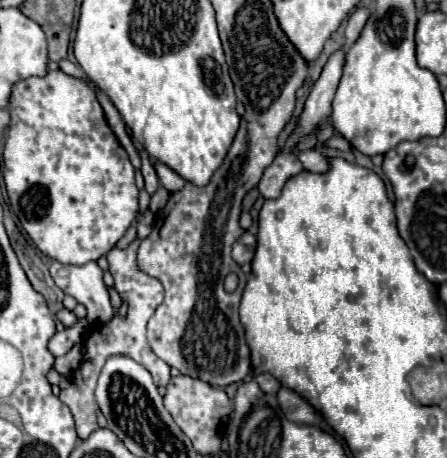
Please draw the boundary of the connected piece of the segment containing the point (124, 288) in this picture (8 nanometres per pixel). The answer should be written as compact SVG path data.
M134 240L126 250L118 250L112 248L106 254L106 260L110 264L110 272L114 276L114 284L116 290L122 298L126 298L128 302L128 310L126 316L114 314L114 318L106 324L98 324L92 328L88 328L88 338L84 340L84 356L80 360L80 366L72 372L72 382L68 388L60 390L58 398L70 408L74 420L76 420L76 434L80 440L88 438L94 430L98 430L98 422L96 422L96 400L94 400L94 388L96 388L96 380L98 374L104 366L104 362L108 360L108 356L112 354L122 354L128 356L132 360L136 360L138 364L142 364L154 378L156 386L166 386L170 382L170 366L166 362L162 362L152 348L146 342L146 327L148 318L154 314L154 310L160 306L160 302L164 300L164 288L156 278L150 278L148 274L144 274L138 264L136 264L136 250L140 246L140 240Z

